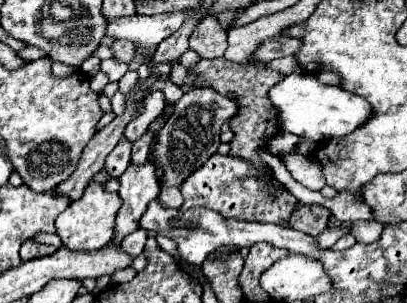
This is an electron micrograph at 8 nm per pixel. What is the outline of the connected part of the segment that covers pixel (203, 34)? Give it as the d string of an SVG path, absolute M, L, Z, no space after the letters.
M202 19L190 37L190 49L196 51L202 59L222 57L226 47L226 29L220 27L218 19Z

